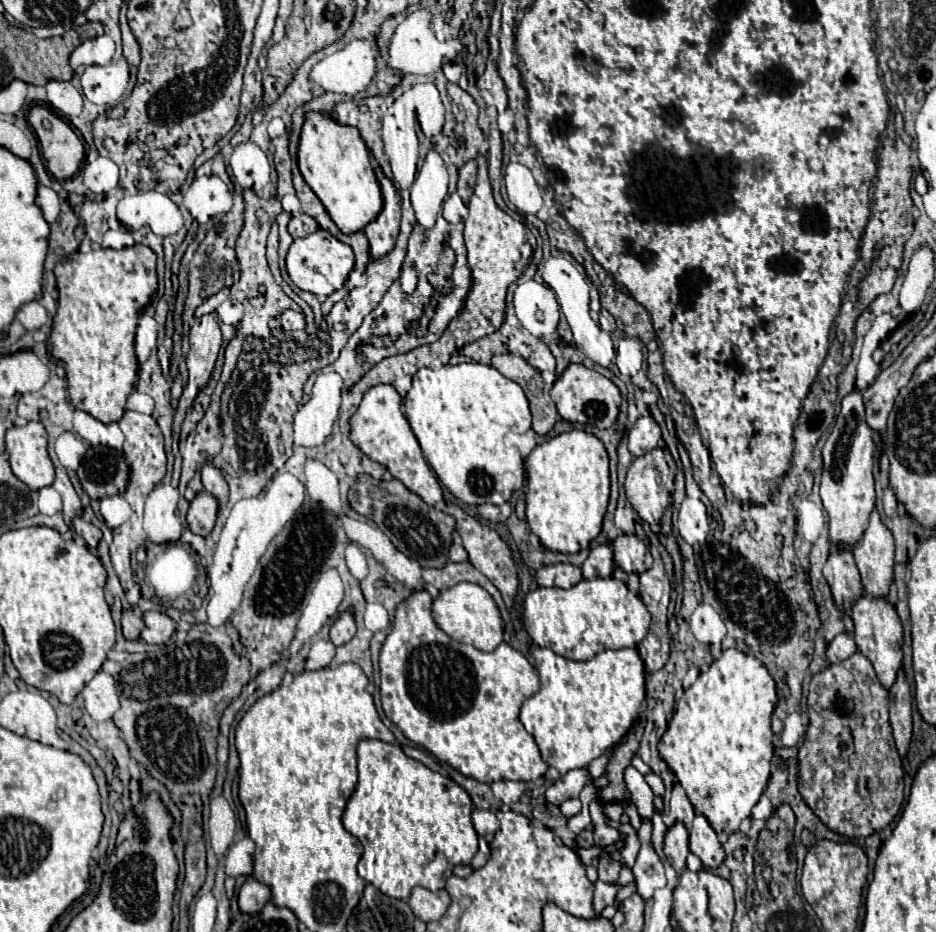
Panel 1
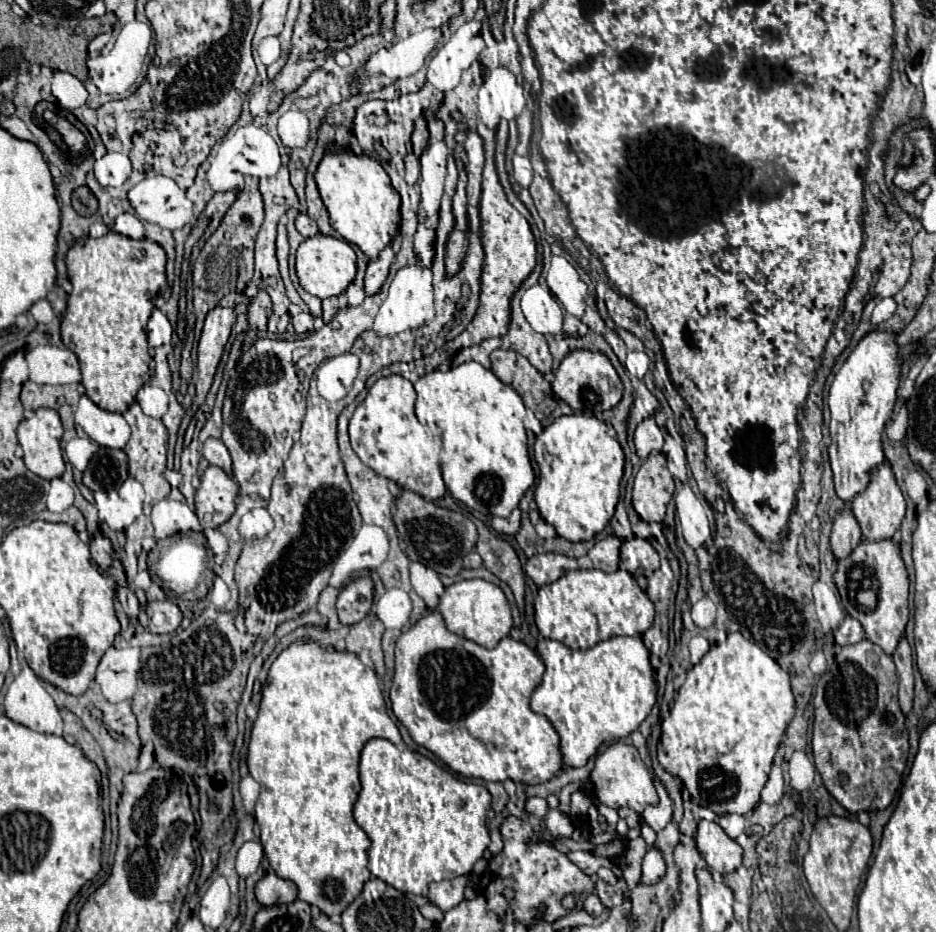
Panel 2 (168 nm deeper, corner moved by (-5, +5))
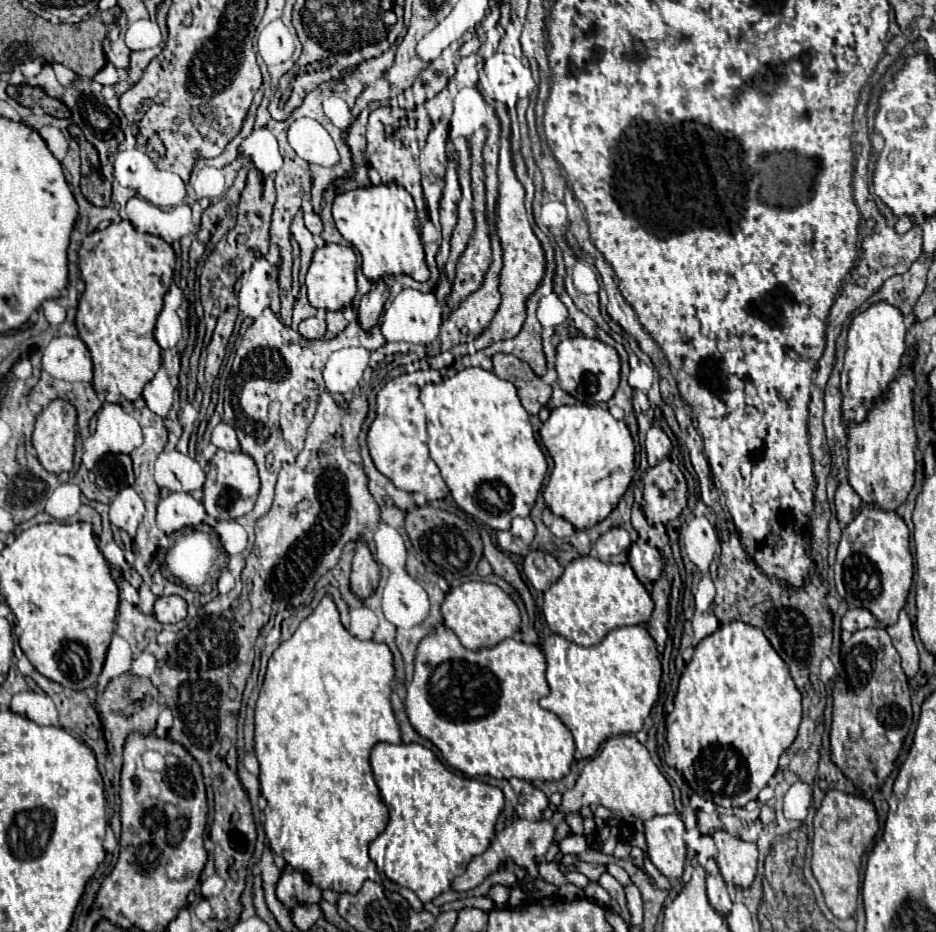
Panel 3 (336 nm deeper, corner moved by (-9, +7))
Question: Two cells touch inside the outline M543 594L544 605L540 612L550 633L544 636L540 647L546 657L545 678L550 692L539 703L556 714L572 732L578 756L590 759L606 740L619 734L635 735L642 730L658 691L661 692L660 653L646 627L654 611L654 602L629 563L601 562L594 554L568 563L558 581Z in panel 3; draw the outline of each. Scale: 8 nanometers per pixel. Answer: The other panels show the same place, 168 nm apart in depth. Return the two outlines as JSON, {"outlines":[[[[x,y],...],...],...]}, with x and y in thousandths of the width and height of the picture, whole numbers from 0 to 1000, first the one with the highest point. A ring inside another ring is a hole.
{"outlines":[[[[635,594],[621,597],[611,601],[603,608],[600,618],[580,635],[580,651],[577,657],[582,662],[585,678],[598,680],[603,685],[620,693],[634,693],[644,687],[645,682],[656,674],[675,671],[691,671],[699,656],[696,637],[679,619],[679,615],[672,604],[654,605],[642,603]]],[[[675,671],[656,674],[656,676],[652,676],[652,678],[645,682],[643,688],[629,694],[620,693],[619,691],[609,689],[609,687],[603,685],[603,682],[598,682],[598,680],[585,679],[583,682],[581,682],[580,691],[577,694],[581,701],[581,704],[583,705],[584,716],[582,727],[585,731],[585,737],[588,740],[585,747],[577,750],[577,758],[583,762],[588,762],[588,764],[591,766],[594,766],[594,768],[600,773],[600,776],[608,781],[609,785],[612,788],[616,809],[620,811],[620,813],[630,814],[637,810],[642,799],[644,799],[647,794],[656,790],[660,790],[661,788],[678,789],[681,785],[683,785],[683,783],[686,783],[686,781],[690,779],[688,773],[692,770],[692,766],[694,766],[694,762],[697,762],[697,758],[699,758],[699,753],[701,753],[701,749],[703,749],[703,741],[706,742],[705,725],[707,723],[707,717],[705,714],[705,701],[702,696],[701,688],[699,688],[697,682],[694,682],[693,676],[689,671]]]]}

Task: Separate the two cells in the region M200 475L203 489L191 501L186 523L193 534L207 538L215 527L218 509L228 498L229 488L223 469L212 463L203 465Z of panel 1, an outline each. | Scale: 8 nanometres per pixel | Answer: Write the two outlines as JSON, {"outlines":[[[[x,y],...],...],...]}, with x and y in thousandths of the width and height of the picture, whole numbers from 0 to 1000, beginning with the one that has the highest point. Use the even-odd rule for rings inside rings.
{"outlines":[[[[221,497],[215,501],[214,510],[219,527],[226,529],[234,540],[240,540],[245,531],[245,524],[238,503]]],[[[217,524],[208,531],[200,548],[201,568],[208,574],[221,577],[230,565],[235,543],[231,533]]]]}

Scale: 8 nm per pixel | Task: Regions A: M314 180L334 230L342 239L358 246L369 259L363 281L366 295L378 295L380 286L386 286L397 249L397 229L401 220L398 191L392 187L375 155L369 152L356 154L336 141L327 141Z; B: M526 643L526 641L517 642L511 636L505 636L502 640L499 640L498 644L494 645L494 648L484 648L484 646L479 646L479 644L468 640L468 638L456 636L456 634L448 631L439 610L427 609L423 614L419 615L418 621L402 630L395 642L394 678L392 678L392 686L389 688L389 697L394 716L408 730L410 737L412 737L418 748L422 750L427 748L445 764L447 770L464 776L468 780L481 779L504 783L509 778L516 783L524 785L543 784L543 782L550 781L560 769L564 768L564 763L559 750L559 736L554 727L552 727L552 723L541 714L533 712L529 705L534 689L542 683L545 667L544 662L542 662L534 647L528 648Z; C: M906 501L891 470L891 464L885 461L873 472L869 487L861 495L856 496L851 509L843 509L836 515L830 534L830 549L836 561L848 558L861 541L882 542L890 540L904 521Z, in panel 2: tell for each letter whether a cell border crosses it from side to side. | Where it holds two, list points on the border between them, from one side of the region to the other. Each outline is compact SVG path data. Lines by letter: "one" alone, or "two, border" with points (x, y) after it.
A: two, border (395, 239), (393, 238), (369, 260)
B: one
C: two, border (851, 509), (858, 524), (864, 539)

